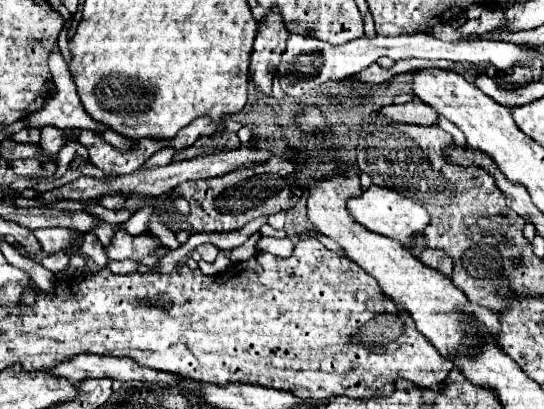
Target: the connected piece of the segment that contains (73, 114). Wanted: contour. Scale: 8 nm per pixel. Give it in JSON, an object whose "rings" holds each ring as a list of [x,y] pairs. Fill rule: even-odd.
{"rings":[[[55,45],[55,49],[51,49],[47,63],[53,73],[53,81],[57,85],[57,95],[53,99],[49,99],[43,109],[39,109],[37,113],[33,113],[25,119],[27,127],[41,129],[45,125],[53,125],[53,127],[61,127],[61,129],[79,127],[79,129],[105,131],[107,127],[91,121],[91,117],[85,115],[85,109],[79,103],[75,83],[71,79],[69,67],[59,51],[59,45]]]}

